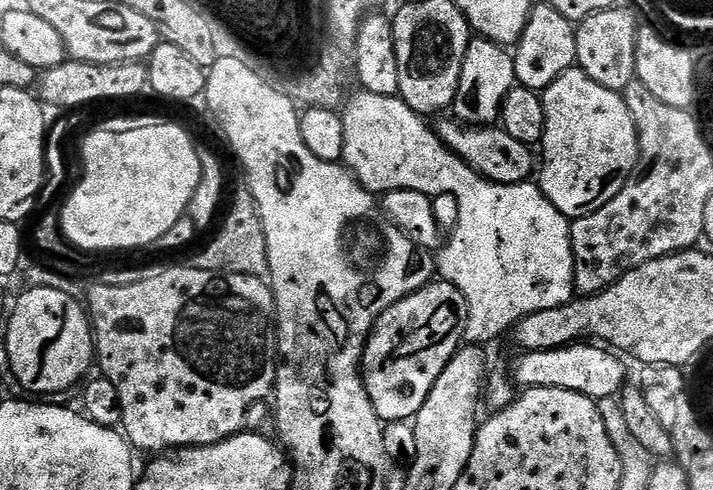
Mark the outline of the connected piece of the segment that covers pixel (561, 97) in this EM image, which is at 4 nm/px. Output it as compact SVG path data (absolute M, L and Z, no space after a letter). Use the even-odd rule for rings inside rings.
M578 66L561 74L542 95L546 130L542 141L544 169L539 169L538 183L557 210L574 221L602 210L635 172L640 147L634 118L621 93L598 86ZM612 176L616 176L616 184L608 184Z

